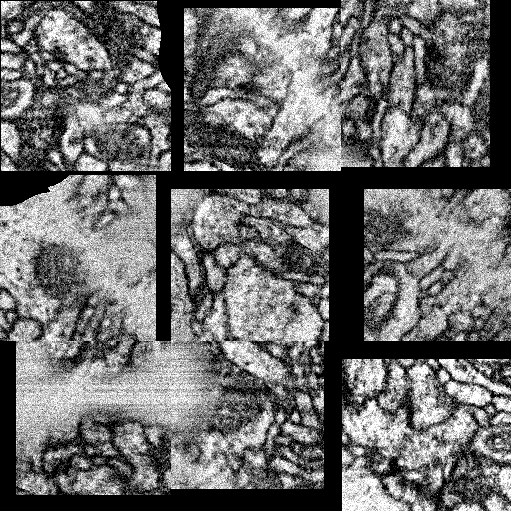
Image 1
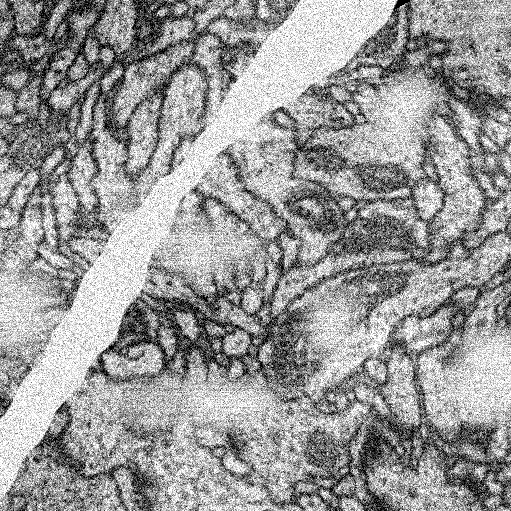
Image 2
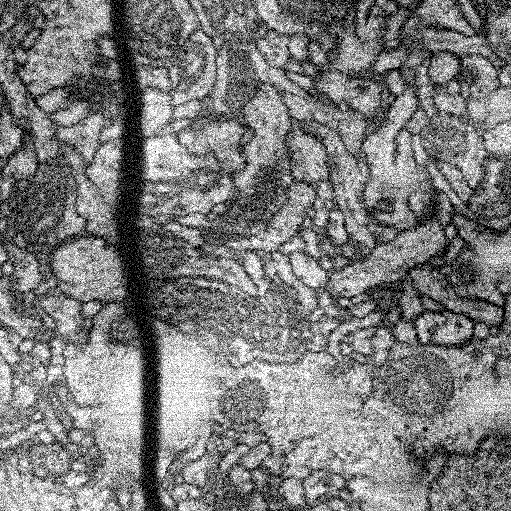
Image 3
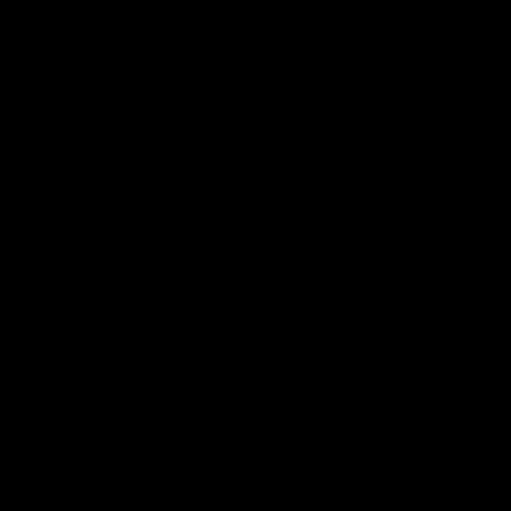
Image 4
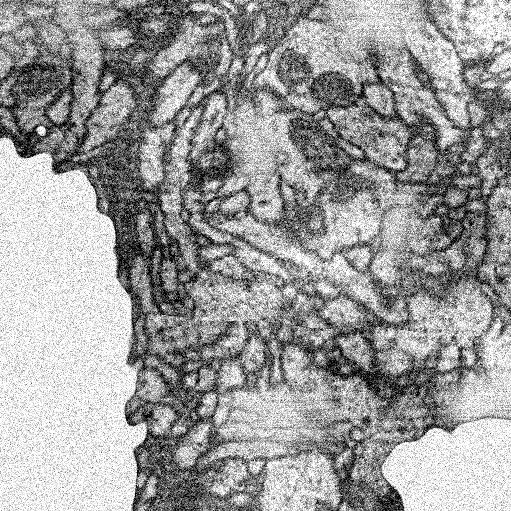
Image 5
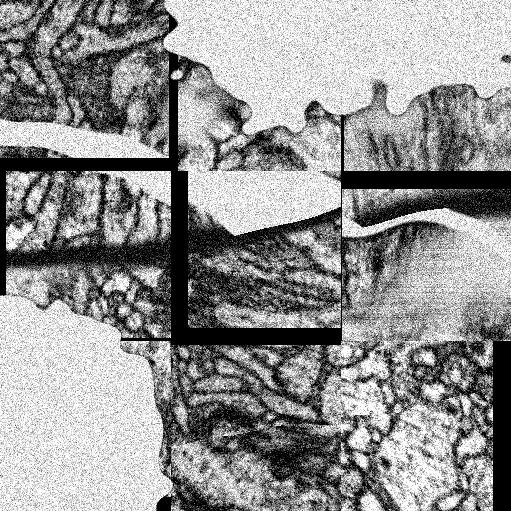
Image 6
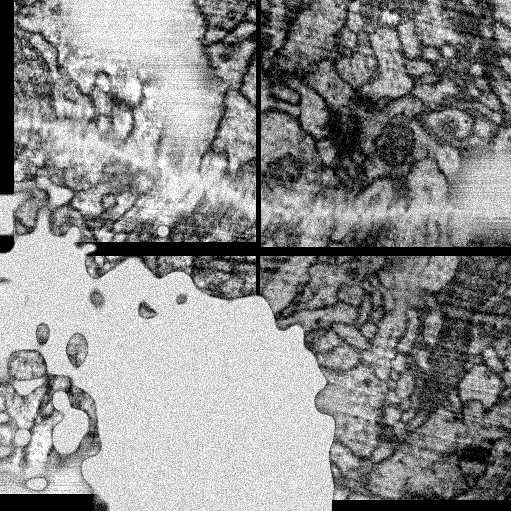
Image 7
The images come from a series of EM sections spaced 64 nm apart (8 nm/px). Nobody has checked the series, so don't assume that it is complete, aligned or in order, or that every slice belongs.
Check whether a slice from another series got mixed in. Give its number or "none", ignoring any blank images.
none

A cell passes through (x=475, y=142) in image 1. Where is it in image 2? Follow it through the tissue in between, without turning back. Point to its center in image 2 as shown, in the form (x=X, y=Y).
(x=313, y=506)

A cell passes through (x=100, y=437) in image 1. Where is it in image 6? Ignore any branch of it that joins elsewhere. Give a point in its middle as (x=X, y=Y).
(x=388, y=266)

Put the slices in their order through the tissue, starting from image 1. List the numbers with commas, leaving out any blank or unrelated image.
1, 7, 5, 6, 2, 3

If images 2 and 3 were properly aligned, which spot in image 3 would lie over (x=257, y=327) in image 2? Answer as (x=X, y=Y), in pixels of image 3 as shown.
(x=307, y=295)

